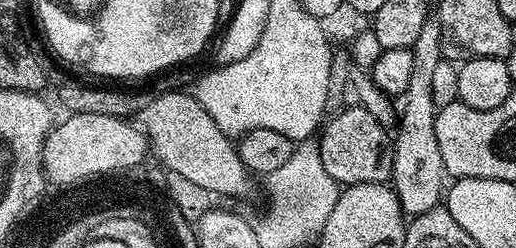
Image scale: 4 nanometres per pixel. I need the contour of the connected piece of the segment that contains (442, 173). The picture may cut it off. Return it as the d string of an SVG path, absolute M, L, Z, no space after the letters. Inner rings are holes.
M436 18L426 20L419 38L411 49L411 78L407 90L399 97L399 117L393 141L393 174L391 187L399 198L399 206L406 217L427 214L427 210L442 203L447 188L447 173L443 166L443 154L439 154L439 142L435 142L435 118L438 105L433 100L435 70L443 59L441 54L441 31ZM397 132L397 136L396 136Z

